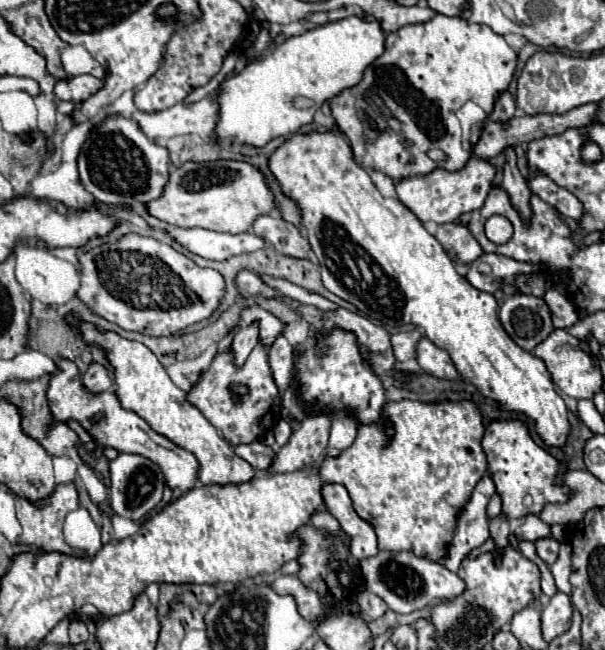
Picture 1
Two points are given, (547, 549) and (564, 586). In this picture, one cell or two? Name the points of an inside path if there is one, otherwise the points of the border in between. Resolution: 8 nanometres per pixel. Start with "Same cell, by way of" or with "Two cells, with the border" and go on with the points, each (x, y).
Two cells, with the border (550, 567), (555, 563), (555, 560), (557, 560), (557, 556), (560, 550), (560, 543)

